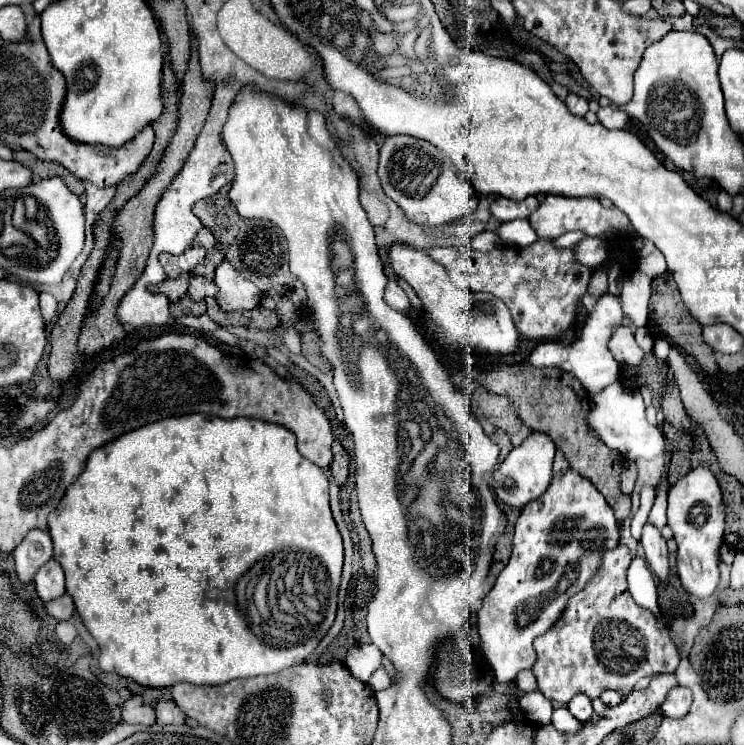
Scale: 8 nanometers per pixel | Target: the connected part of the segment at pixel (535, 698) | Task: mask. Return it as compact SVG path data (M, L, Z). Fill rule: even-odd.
M541 692L523 694L519 702L521 702L521 708L527 712L529 720L533 720L537 724L549 724L551 722L553 706L551 706L551 702Z

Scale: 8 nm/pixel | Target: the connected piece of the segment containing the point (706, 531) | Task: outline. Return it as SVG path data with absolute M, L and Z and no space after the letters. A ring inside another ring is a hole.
M693 468L685 476L681 476L669 490L669 508L667 508L667 524L673 530L673 538L679 546L677 550L677 576L687 594L697 598L709 598L719 586L719 546L725 532L725 506L721 500L719 484L709 468Z

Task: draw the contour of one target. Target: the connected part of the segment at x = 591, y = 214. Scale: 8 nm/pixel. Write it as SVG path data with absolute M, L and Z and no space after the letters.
M549 194L539 204L535 214L531 214L529 222L539 238L557 238L557 236L573 232L573 230L581 230L587 236L599 236L611 228L619 230L619 232L627 232L627 234L635 232L631 220L621 210L603 208L597 198L563 198L563 196L555 196L555 194Z

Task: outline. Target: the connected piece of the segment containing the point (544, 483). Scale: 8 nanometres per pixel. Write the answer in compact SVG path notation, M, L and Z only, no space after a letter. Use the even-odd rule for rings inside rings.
M531 432L529 438L521 446L513 448L511 454L503 460L503 464L493 472L491 486L497 498L501 498L505 504L515 508L523 508L527 502L539 498L547 490L553 478L553 472L551 472L553 456L555 456L553 440L543 432Z

